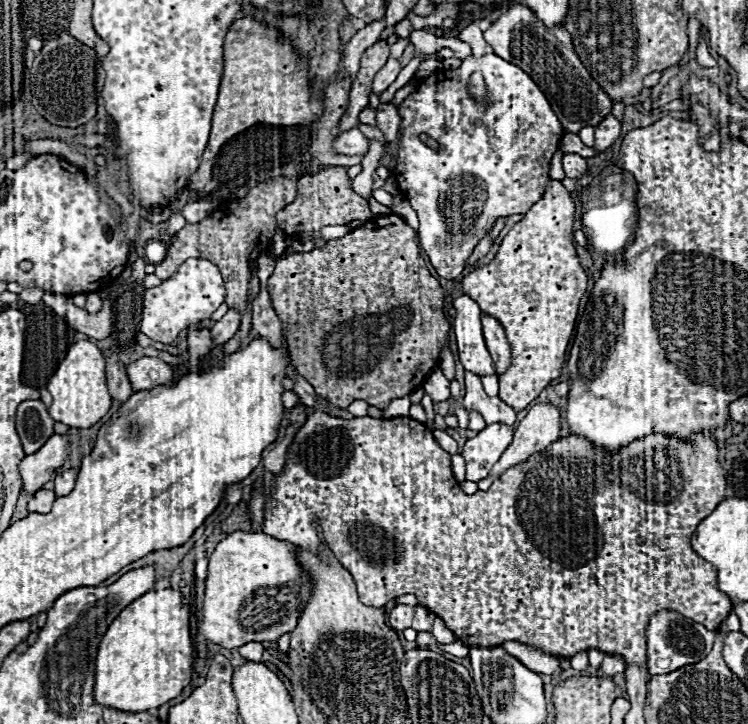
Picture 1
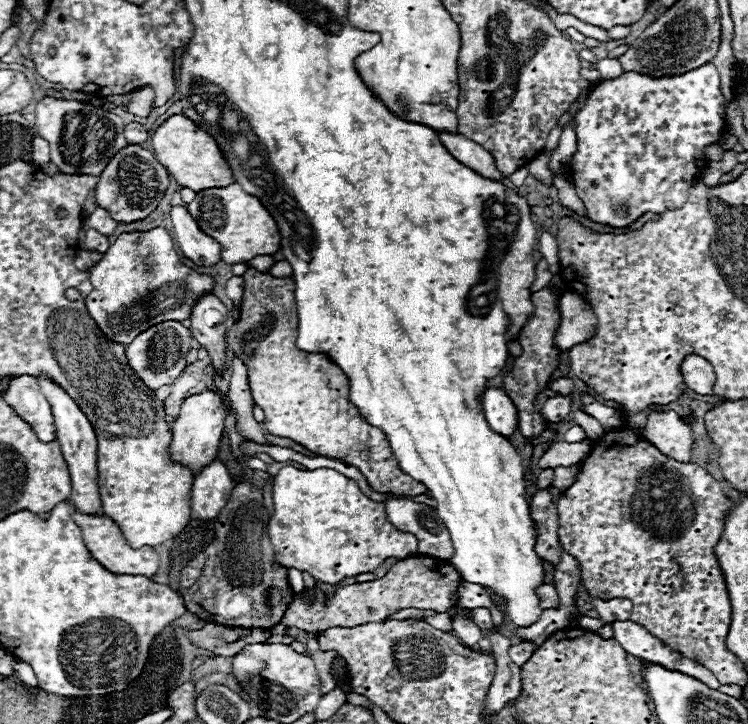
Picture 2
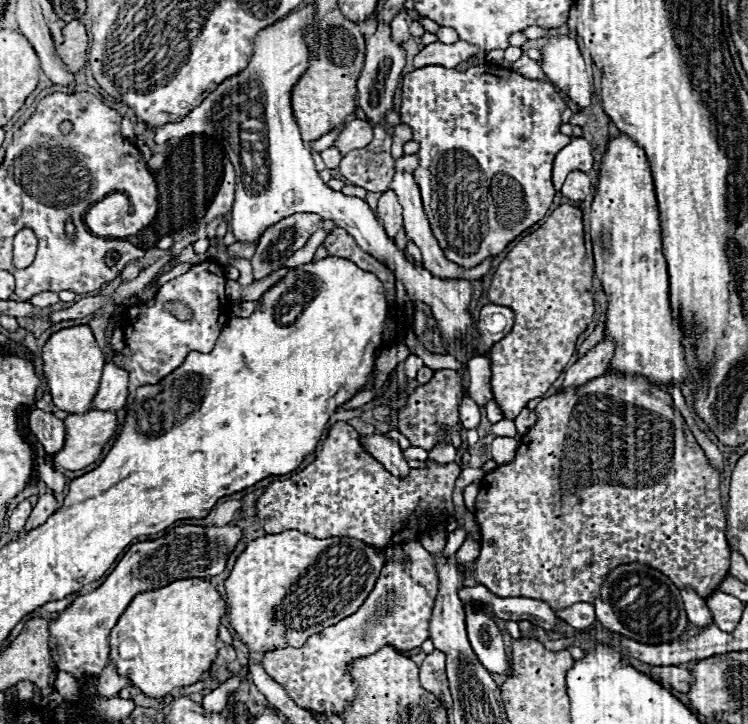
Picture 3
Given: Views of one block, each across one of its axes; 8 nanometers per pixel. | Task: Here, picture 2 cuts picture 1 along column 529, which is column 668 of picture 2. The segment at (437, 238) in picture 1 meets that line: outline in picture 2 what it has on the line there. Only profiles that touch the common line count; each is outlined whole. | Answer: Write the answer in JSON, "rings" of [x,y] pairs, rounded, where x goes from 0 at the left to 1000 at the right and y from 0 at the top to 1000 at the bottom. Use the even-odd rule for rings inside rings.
{"rings":[[[952,86],[909,105],[872,108],[853,99],[834,99],[829,108],[794,116],[786,141],[767,157],[767,169],[770,213],[759,227],[759,240],[773,273],[783,285],[786,301],[797,309],[840,315],[866,293],[882,296],[893,287],[914,285],[925,249],[947,229],[941,204],[960,199],[971,182],[971,135],[963,127],[963,108]]]}

